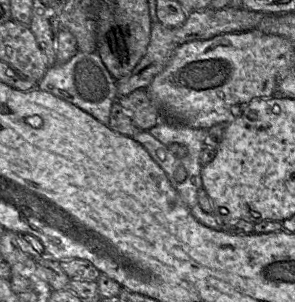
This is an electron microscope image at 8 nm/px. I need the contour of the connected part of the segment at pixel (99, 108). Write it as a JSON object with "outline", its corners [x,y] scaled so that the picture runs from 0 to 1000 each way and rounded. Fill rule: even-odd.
{"outline":[[[264,169],[234,202],[163,222],[129,275],[129,295],[244,341],[359,417],[373,407],[376,354],[400,331],[393,262],[373,245],[329,172]]]}

